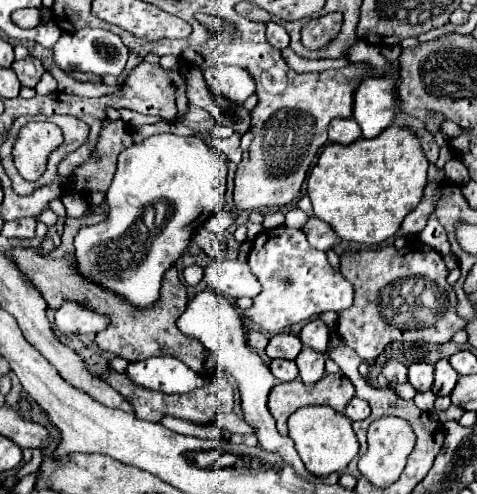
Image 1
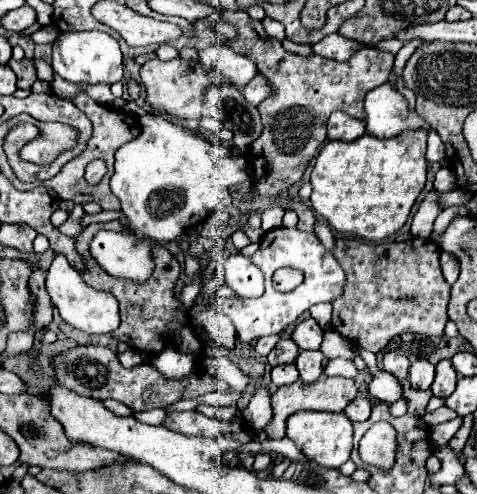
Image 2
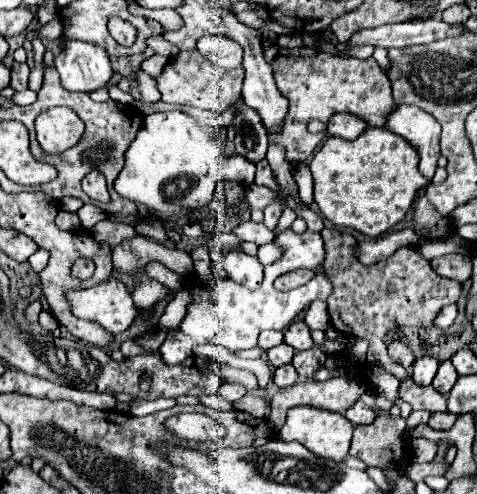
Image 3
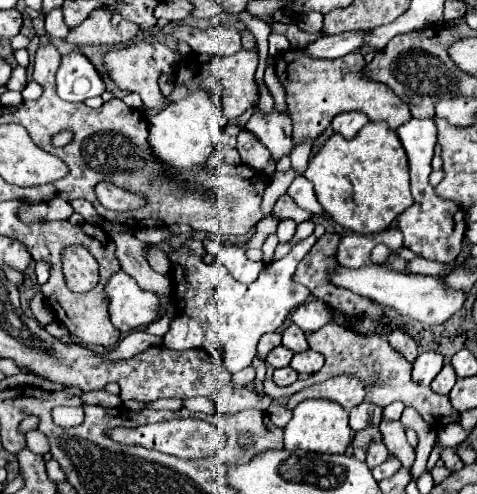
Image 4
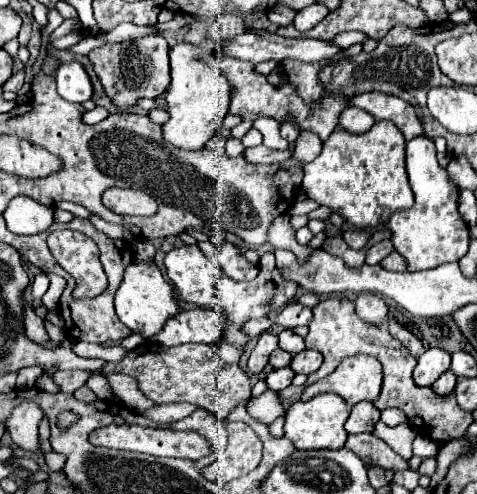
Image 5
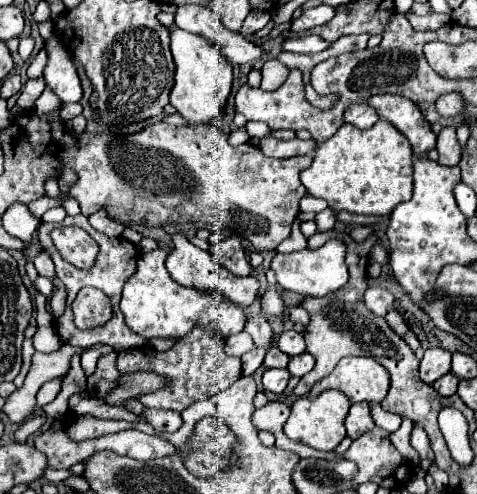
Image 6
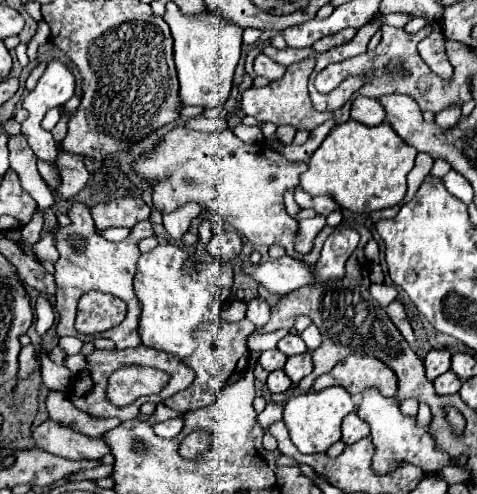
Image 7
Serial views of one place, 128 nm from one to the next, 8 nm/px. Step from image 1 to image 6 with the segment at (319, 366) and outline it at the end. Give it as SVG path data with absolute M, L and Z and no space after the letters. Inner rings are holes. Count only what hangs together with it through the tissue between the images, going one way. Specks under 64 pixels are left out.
M302 352L302 354L294 356L294 358L290 358L288 370L290 370L292 376L300 376L300 378L302 378L304 374L308 374L308 372L314 368L314 364L316 364L314 356L308 354L308 352Z

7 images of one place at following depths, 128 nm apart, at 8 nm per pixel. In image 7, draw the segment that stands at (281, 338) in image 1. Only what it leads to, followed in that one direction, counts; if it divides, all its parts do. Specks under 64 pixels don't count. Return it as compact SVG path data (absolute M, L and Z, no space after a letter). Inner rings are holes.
M274 348L274 350L262 352L258 362L260 362L260 366L262 366L264 370L272 372L272 370L280 370L280 368L284 368L284 364L286 364L286 356L284 356L278 348Z

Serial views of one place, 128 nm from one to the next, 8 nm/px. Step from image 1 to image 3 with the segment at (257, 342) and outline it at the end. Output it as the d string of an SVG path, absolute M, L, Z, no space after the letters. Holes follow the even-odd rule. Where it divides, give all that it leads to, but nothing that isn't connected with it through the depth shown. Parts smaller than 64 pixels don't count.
M268 330L268 332L262 332L262 334L258 337L258 346L268 350L280 344L280 342L282 342L282 338L284 338L284 334L282 334L282 332Z

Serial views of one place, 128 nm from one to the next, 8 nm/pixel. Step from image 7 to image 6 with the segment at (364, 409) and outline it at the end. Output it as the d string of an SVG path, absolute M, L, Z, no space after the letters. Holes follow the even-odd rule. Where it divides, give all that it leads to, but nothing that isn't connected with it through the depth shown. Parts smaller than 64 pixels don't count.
M372 404L372 418L376 422L376 426L388 430L388 432L394 432L400 428L400 422L402 422L402 416L400 414L392 414L392 412L386 412L380 408L380 404Z

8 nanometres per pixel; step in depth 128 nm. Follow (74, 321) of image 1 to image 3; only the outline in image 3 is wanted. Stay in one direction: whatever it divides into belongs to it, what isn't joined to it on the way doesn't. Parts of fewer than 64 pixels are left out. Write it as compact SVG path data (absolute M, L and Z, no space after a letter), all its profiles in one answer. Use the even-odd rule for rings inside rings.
M106 280L92 288L70 288L64 296L76 318L100 324L112 334L124 332L138 316L138 308L118 280Z

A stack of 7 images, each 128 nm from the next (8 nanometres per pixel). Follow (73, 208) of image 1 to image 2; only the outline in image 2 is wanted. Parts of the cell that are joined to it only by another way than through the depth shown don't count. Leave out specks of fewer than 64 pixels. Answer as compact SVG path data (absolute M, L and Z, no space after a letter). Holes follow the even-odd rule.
M76 204L76 206L74 206L74 210L72 210L72 214L70 214L70 218L57 227L57 229L59 231L64 231L64 234L68 234L68 236L78 234L78 232L82 230L82 226L78 224L78 222L80 222L80 218L82 218L82 214L84 214L84 208L82 208L80 204Z

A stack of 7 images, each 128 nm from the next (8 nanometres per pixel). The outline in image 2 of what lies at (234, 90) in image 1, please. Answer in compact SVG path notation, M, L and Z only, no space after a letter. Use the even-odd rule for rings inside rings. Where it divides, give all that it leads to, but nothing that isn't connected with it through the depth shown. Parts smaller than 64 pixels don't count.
M226 46L206 48L206 50L200 50L198 54L202 60L202 68L206 72L216 72L216 74L228 78L230 84L236 86L238 90L244 90L244 86L258 72L258 68L246 56L240 56Z

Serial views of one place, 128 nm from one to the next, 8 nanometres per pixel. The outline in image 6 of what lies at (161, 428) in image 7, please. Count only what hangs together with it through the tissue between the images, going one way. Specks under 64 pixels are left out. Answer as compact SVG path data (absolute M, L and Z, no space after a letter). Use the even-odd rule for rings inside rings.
M146 408L142 412L142 416L146 418L148 424L152 424L152 428L156 432L176 432L182 426L182 418L180 412L176 410L162 410L162 408Z

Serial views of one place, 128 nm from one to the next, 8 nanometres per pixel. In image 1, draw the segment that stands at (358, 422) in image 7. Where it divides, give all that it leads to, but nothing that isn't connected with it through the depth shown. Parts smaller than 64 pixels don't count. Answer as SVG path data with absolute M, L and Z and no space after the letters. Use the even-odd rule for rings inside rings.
M352 398L344 410L344 414L350 418L350 420L364 420L368 414L370 414L370 406L368 402L360 400L360 398Z

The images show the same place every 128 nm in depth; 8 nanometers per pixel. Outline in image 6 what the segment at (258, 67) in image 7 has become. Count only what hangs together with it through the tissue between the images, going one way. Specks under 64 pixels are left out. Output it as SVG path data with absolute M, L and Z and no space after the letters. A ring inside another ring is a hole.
M266 60L262 66L262 84L260 88L264 90L278 90L284 80L288 78L288 68L284 68L284 64L280 64L278 60Z

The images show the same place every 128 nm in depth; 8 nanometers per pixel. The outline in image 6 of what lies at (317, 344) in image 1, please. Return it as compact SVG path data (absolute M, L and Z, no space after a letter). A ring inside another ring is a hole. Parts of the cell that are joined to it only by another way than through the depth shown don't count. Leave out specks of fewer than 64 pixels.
M284 330L280 336L278 336L278 342L276 346L286 352L288 356L296 356L296 354L302 354L306 350L306 344L304 344L304 336L298 334L296 330Z

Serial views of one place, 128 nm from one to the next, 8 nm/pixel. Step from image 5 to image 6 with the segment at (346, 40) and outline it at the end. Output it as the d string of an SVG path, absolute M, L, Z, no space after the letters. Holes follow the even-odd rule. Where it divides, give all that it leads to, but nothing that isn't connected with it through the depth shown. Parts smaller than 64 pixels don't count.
M304 36L304 38L298 38L298 40L284 40L284 50L290 50L290 52L316 54L316 52L322 52L326 48L330 48L330 42L326 42L320 36Z

